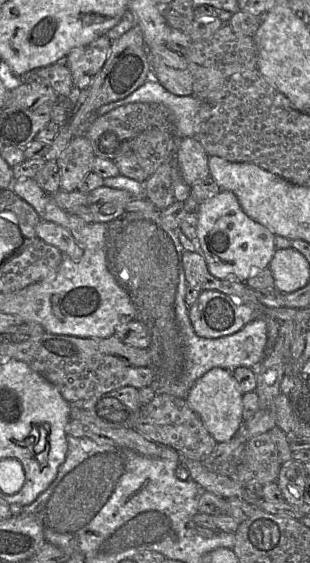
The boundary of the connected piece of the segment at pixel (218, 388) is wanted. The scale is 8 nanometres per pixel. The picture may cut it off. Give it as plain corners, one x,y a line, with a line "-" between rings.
213,368
200,377
186,396
189,407
200,417
209,434
217,443
229,441
237,435
243,423
243,393
229,370

